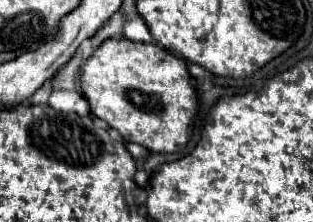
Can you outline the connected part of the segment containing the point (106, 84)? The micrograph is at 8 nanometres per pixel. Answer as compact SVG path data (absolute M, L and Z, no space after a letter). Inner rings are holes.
M127 38L105 40L91 58L81 66L81 90L91 104L91 112L115 128L127 142L137 142L151 152L177 152L183 150L191 136L193 124L199 114L199 96L195 80L183 58L173 56L159 44L133 42Z

